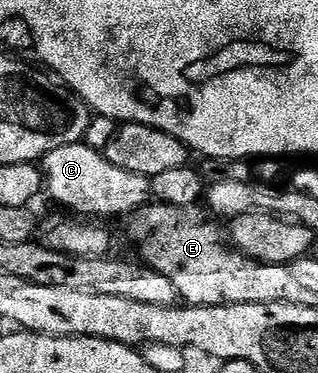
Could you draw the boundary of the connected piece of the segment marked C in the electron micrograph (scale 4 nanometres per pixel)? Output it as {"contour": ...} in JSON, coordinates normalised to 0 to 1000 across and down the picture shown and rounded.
{"contour":[[[267,383],[179,394],[151,421],[138,421],[129,450],[142,477],[145,525],[160,525],[186,550],[264,571],[264,584],[377,582],[396,584],[447,550],[478,536],[475,477],[355,448],[333,408],[280,394]]]}

